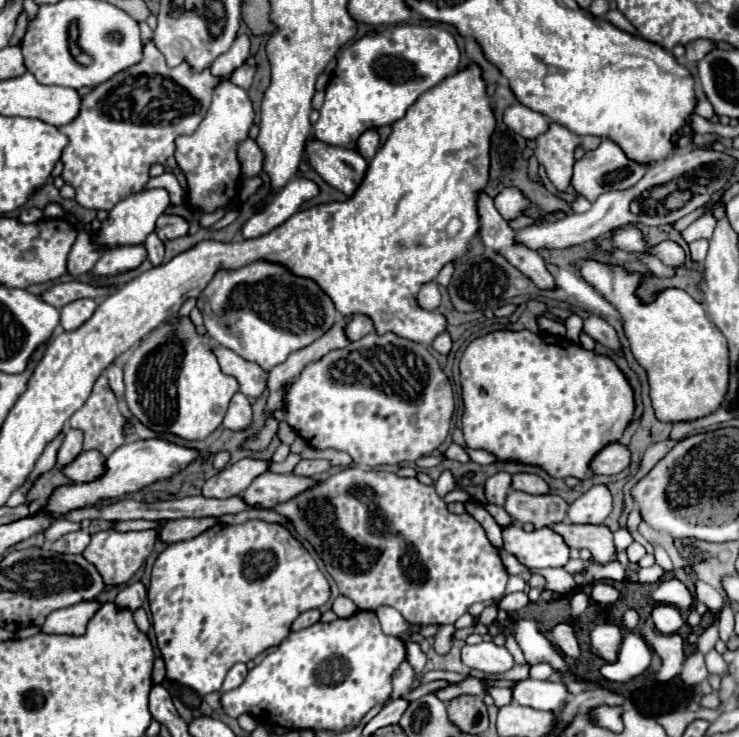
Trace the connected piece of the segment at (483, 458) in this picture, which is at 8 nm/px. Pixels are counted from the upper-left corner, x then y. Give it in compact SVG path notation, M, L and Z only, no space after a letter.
M466 447L464 451L468 453L468 457L470 457L474 463L488 465L488 463L492 463L492 461L494 461L494 455L490 455L488 451L476 451L476 449L470 449L470 447Z

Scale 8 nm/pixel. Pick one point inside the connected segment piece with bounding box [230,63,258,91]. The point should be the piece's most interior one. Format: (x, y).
(242, 77)

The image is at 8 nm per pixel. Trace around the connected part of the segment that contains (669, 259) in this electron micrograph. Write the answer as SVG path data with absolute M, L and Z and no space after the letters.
M664 241L664 243L656 245L656 247L652 247L650 251L652 251L652 253L654 253L654 255L664 263L664 265L668 265L668 267L682 265L684 259L686 259L684 249L678 247L674 241Z

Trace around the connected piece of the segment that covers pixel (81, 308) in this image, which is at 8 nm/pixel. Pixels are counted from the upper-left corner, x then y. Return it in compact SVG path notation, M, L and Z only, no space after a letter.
M78 299L72 301L70 305L64 305L60 309L60 325L64 331L74 331L78 329L86 319L92 317L96 309L96 301L94 299Z

